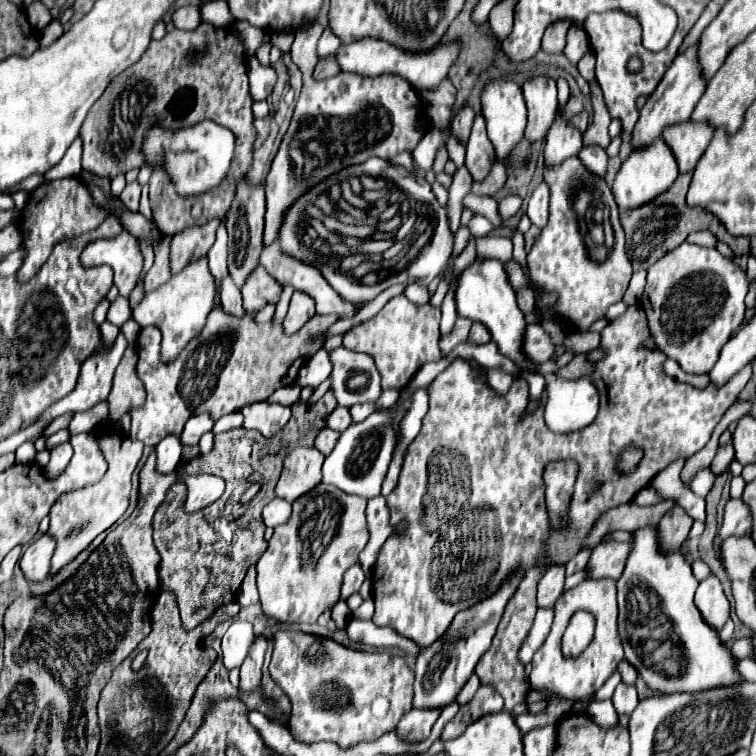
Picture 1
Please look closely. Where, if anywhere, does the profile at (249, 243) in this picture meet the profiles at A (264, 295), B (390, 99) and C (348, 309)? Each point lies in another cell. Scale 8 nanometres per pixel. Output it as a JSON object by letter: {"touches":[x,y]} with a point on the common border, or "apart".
{"A":{"touches":[250,274]},"B":{"touches":[264,215]},"C":{"touches":[260,254]}}

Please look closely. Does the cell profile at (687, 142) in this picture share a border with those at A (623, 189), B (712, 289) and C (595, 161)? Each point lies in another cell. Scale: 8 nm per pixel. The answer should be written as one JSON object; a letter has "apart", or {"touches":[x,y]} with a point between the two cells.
{"A":{"touches":[672,153]},"B":"apart","C":"apart"}

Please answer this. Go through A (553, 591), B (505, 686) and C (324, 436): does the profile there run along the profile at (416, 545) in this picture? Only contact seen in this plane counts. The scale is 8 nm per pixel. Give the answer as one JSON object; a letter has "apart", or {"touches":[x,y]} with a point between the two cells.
{"A":{"touches":[553,565]},"B":{"touches":[529,569]},"C":"apart"}

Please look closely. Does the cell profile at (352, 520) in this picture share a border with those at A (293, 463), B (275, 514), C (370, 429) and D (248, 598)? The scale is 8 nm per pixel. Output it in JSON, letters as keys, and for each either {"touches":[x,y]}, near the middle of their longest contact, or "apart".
{"A":{"touches":[306,492]},"B":{"touches":[287,519]},"C":{"touches":[343,490]},"D":{"touches":[256,583]}}

